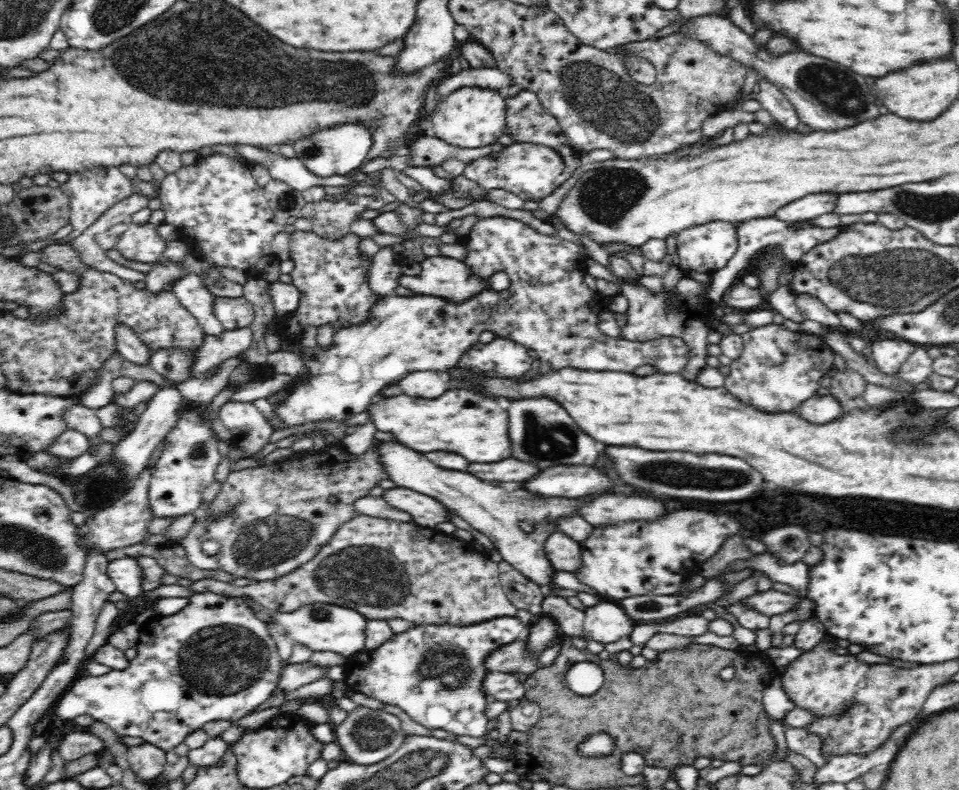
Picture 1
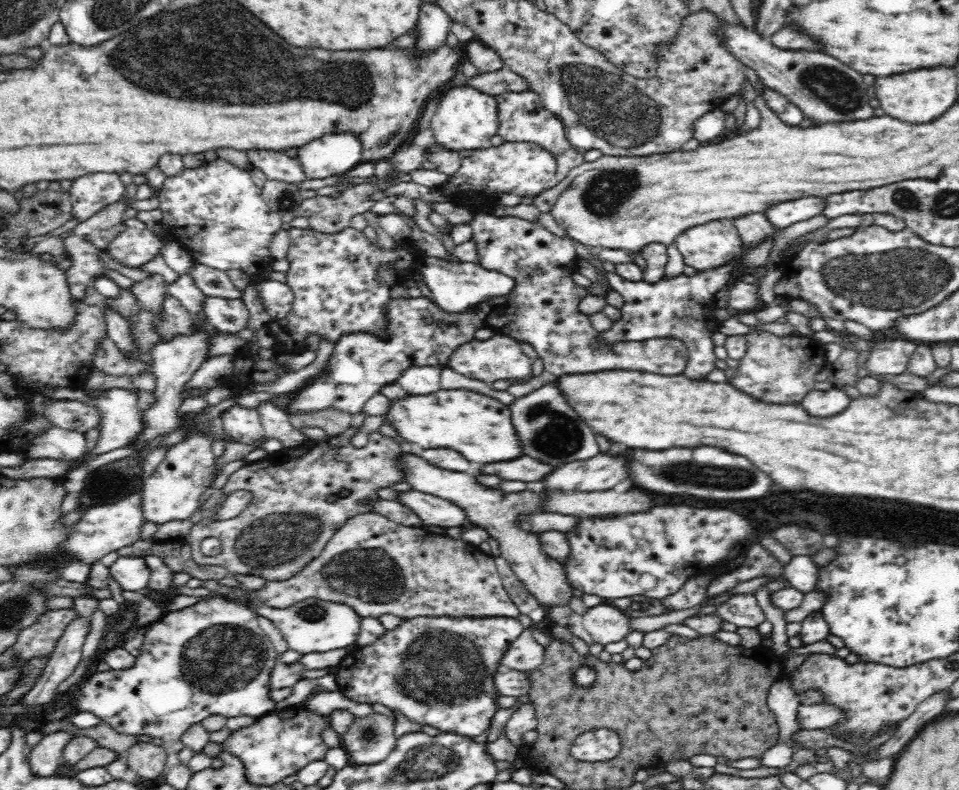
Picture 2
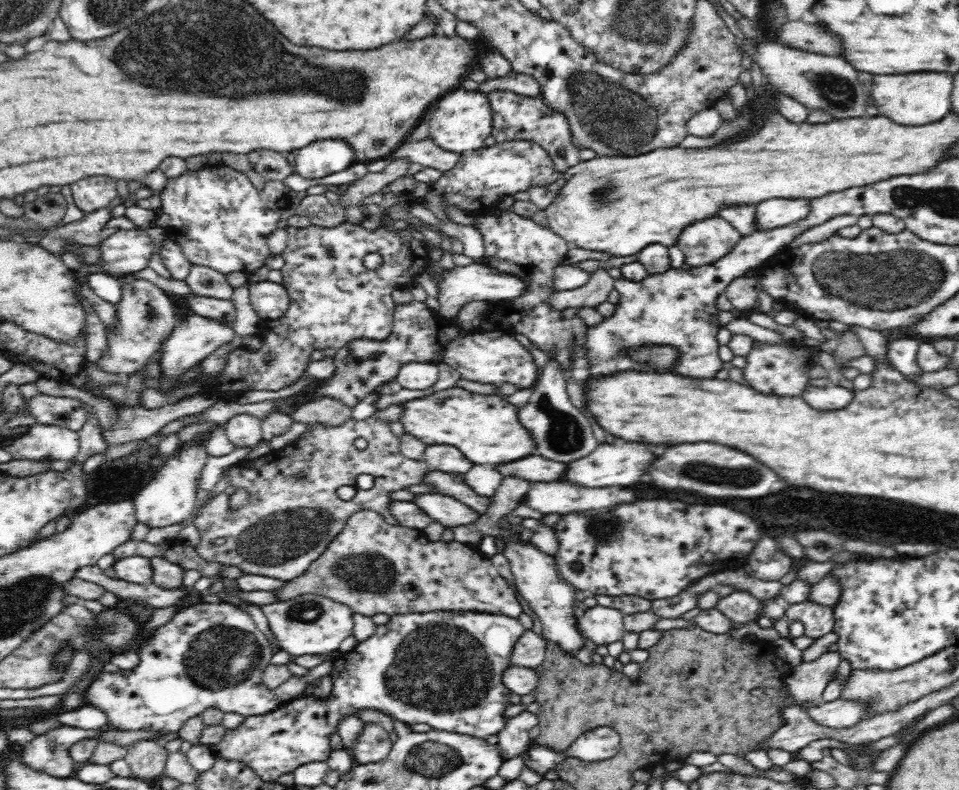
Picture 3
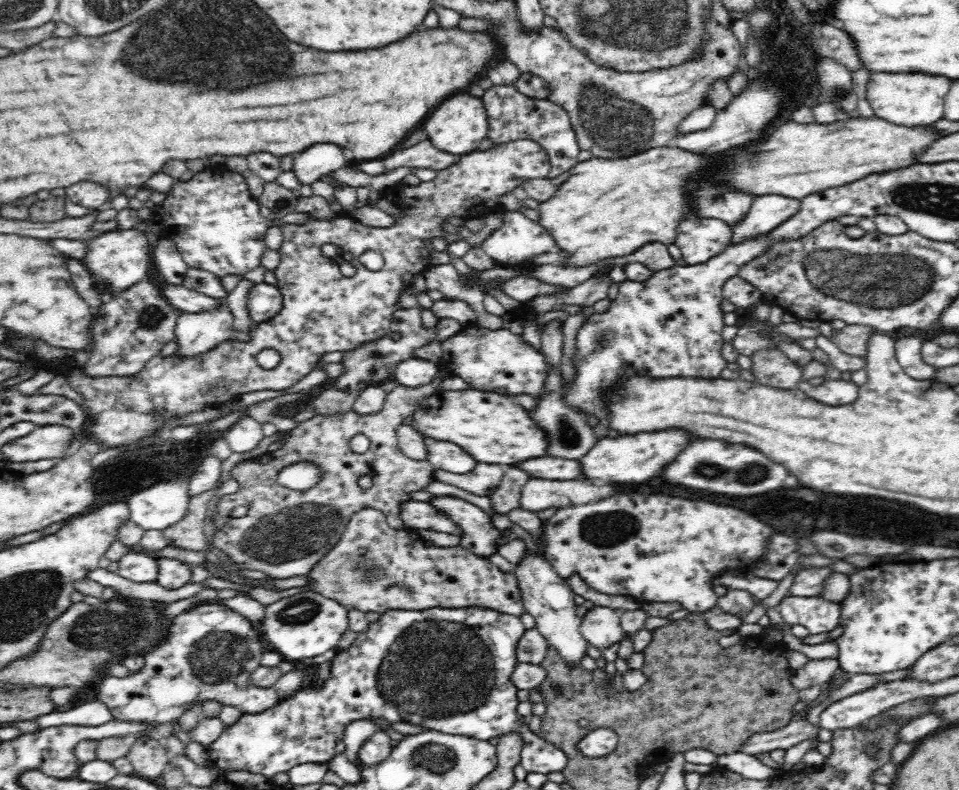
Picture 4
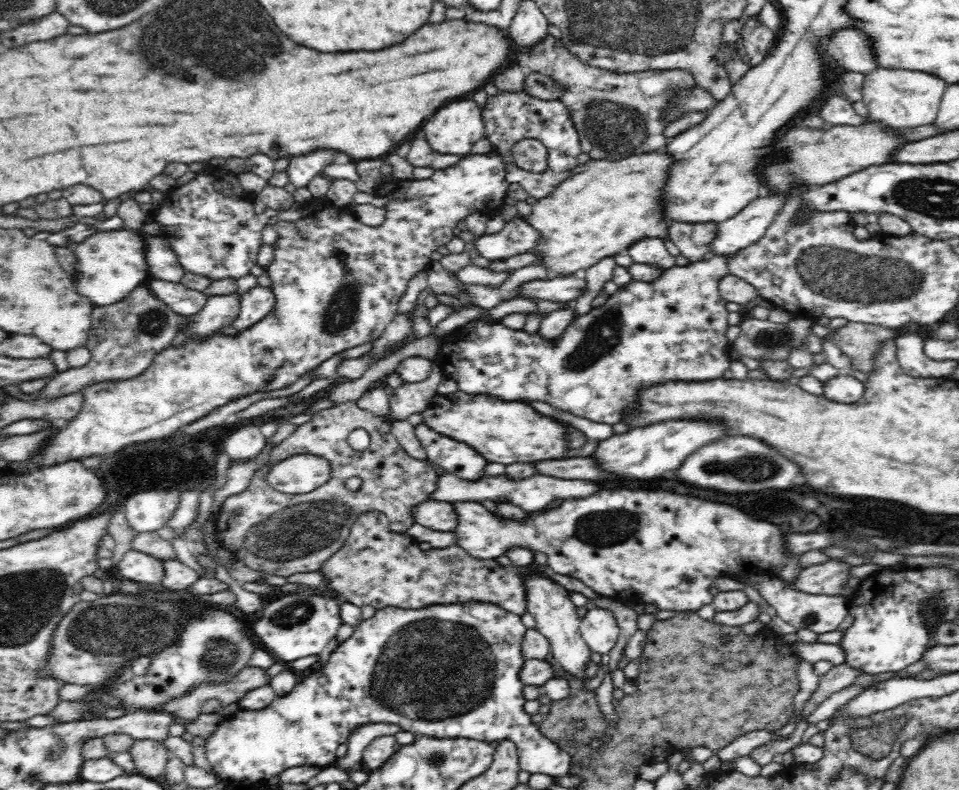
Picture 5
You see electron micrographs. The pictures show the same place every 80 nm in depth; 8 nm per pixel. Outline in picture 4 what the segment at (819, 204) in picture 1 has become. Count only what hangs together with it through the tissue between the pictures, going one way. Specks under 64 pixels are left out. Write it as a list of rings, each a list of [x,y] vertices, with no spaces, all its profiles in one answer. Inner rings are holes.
[[[774,193],[754,197],[754,202],[744,220],[732,225],[731,244],[738,244],[744,238],[768,234],[801,211],[800,205],[801,200]]]

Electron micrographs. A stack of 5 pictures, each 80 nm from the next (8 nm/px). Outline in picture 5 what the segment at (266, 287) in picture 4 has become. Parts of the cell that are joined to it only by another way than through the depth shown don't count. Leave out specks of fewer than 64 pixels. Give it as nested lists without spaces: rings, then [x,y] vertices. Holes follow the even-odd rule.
[[[257,285],[248,290],[241,298],[238,319],[234,322],[234,328],[244,331],[260,320],[263,320],[270,311],[274,310],[276,296],[270,287]]]

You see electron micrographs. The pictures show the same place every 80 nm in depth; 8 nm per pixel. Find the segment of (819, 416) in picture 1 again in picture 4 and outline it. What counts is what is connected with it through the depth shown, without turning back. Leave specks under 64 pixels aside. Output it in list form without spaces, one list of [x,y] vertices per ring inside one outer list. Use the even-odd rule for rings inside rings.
[[[850,379],[824,381],[820,386],[812,386],[808,380],[798,383],[800,391],[804,392],[816,403],[828,406],[842,406],[856,400],[859,387]]]

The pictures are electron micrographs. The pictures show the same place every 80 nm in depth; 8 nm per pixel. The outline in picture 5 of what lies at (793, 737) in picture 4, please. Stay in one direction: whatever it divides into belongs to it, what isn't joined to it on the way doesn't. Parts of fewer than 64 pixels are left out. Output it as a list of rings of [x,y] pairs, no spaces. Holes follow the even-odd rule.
[[[758,729],[739,736],[734,742],[727,744],[716,753],[722,761],[732,760],[736,756],[750,755],[755,749],[769,742],[786,740],[790,738],[790,735],[781,736],[774,732],[771,733],[764,729]]]

